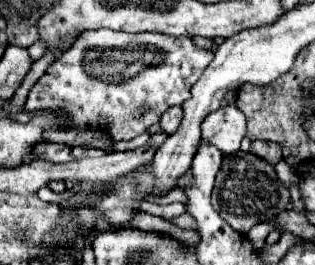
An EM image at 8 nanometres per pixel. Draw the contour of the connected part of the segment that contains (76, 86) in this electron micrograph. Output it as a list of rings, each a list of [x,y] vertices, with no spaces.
[[[90,30],[84,32],[70,50],[56,58],[44,76],[28,92],[24,104],[26,112],[60,112],[68,116],[68,128],[76,132],[100,130],[106,132],[114,142],[132,140],[146,132],[148,126],[158,124],[160,116],[176,104],[184,104],[190,98],[190,88],[198,82],[206,66],[212,62],[214,54],[194,46],[192,40],[174,38],[156,32],[144,32],[130,36],[128,32],[116,30]]]

